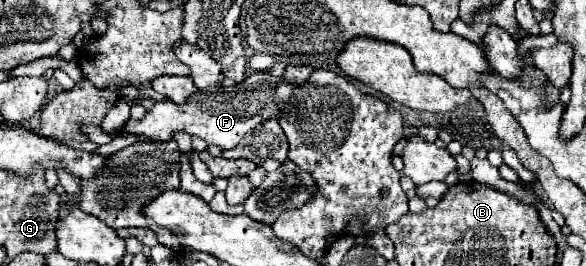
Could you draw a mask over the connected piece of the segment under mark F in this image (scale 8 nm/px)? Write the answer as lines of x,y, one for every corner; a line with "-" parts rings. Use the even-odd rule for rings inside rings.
268,72
250,74
242,84
230,82
228,86
208,86
204,90
196,90
184,104
174,104
172,100
156,102
142,120
128,118
118,132
118,136
144,136
152,142
168,142
176,132
186,132
190,136
198,136
208,144
216,144
224,150
232,150
238,142
256,126
256,122
264,122
268,118
280,118
284,104
290,100
292,90
296,86
282,82
280,78
270,76

